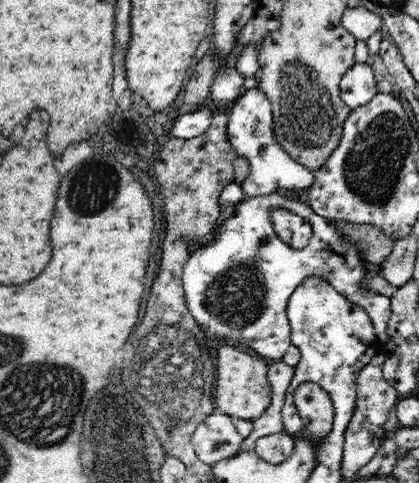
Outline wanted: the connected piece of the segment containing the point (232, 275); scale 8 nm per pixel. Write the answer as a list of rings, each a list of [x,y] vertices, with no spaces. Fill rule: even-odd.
[[[279,192],[271,195],[246,197],[239,202],[233,215],[226,219],[224,225],[217,227],[213,239],[197,248],[187,258],[183,268],[182,286],[185,301],[191,315],[215,339],[232,339],[234,343],[249,352],[265,358],[270,362],[279,361],[285,355],[286,349],[291,345],[291,326],[286,314],[289,297],[297,286],[301,285],[307,277],[322,277],[326,279],[347,300],[359,304],[369,315],[373,322],[374,332],[378,341],[388,340],[388,319],[391,315],[390,297],[377,295],[364,287],[364,277],[369,272],[364,263],[367,262],[361,254],[361,249],[345,241],[340,233],[324,217],[317,215],[307,204],[287,198]],[[273,207],[284,207],[295,215],[307,219],[312,225],[312,237],[307,246],[295,249],[285,243],[277,232],[269,217]]]

